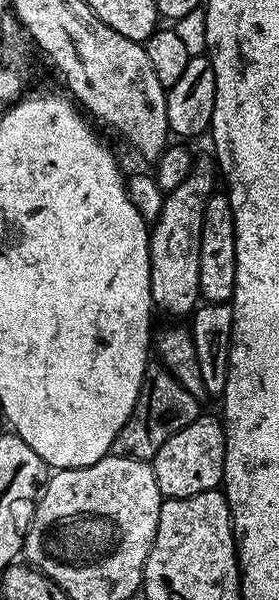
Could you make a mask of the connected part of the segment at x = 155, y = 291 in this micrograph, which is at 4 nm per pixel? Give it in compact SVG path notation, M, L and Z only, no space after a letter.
M196 159L189 178L185 178L185 182L177 186L177 190L164 195L161 214L150 229L151 303L167 316L190 317L201 300L199 295L201 230L205 206L216 191L215 176L217 180L217 172L212 161L207 160Z

